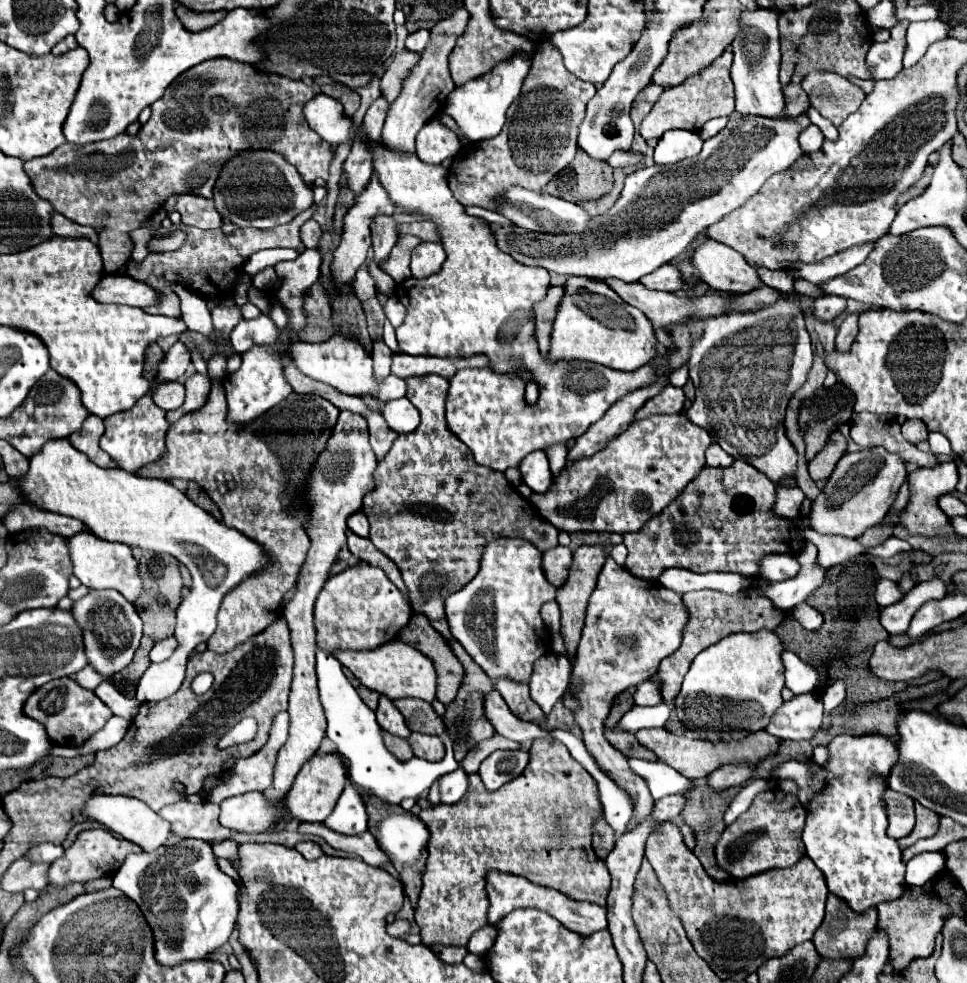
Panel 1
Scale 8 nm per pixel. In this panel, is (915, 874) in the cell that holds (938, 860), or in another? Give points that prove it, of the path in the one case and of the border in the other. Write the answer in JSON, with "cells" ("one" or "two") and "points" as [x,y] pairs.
{"cells":"one","points":[[926,867]]}

